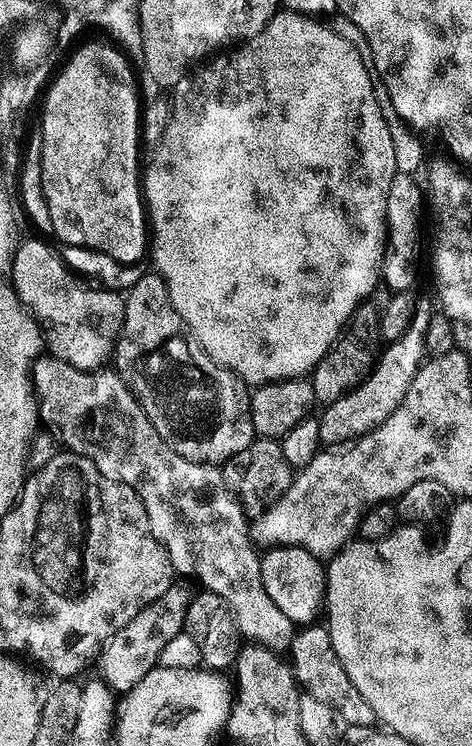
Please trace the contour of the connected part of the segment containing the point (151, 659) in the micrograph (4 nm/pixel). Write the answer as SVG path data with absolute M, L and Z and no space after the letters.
M173 582L166 594L162 594L162 598L134 614L134 618L130 618L130 622L126 622L126 626L122 626L122 630L118 630L118 634L114 634L114 638L110 638L100 649L98 676L113 692L129 692L134 685L142 682L142 678L146 678L146 674L150 674L150 670L159 665L162 649L170 643L170 638L185 631L186 610L190 606L194 592L180 583L184 582Z

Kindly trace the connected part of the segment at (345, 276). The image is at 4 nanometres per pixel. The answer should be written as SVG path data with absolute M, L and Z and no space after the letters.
M277 10L270 18L270 22L256 36L243 41L239 46L233 47L227 54L217 55L209 59L203 66L189 71L188 75L182 77L175 88L171 89L170 99L172 105L172 117L166 126L165 136L159 148L155 149L152 165L147 165L142 176L142 195L146 201L146 216L150 221L150 260L154 263L155 271L160 273L161 278L166 282L166 290L174 310L186 322L192 339L203 346L208 355L229 373L235 374L249 386L269 384L275 380L294 380L304 378L316 367L318 361L331 350L337 338L344 330L344 325L354 314L354 310L360 304L365 303L375 293L378 287L378 273L382 266L382 254L384 253L384 231L386 230L386 194L390 194L390 182L396 177L394 166L394 146L390 142L390 126L386 126L386 118L382 118L382 110L378 106L378 98L374 98L374 76L373 73L362 66L362 58L346 38L336 33L335 27L328 28L319 19L303 16L297 12Z

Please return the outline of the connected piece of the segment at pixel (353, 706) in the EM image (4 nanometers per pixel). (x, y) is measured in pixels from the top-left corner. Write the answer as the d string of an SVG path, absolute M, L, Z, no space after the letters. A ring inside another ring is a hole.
M323 623L305 624L292 637L290 649L290 667L296 674L296 683L307 695L326 702L338 714L342 714L345 725L360 730L368 730L377 723L374 710L370 710L370 702L358 694L358 686L350 682L350 674L346 674L346 666L338 662L338 654L334 654L334 642L330 642L330 634ZM372 724L372 725L371 725Z

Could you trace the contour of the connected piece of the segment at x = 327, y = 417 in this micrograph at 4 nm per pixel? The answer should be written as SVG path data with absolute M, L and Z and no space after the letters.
M424 302L417 303L416 313L406 334L391 341L381 351L371 374L354 390L327 405L323 409L324 413L319 413L321 445L344 446L355 442L368 432L373 432L382 422L386 422L386 418L390 418L390 414L394 414L394 410L398 410L402 398L406 398L406 390L410 390L410 382L415 378L416 371L426 359L424 334L432 317L433 313L428 312Z

